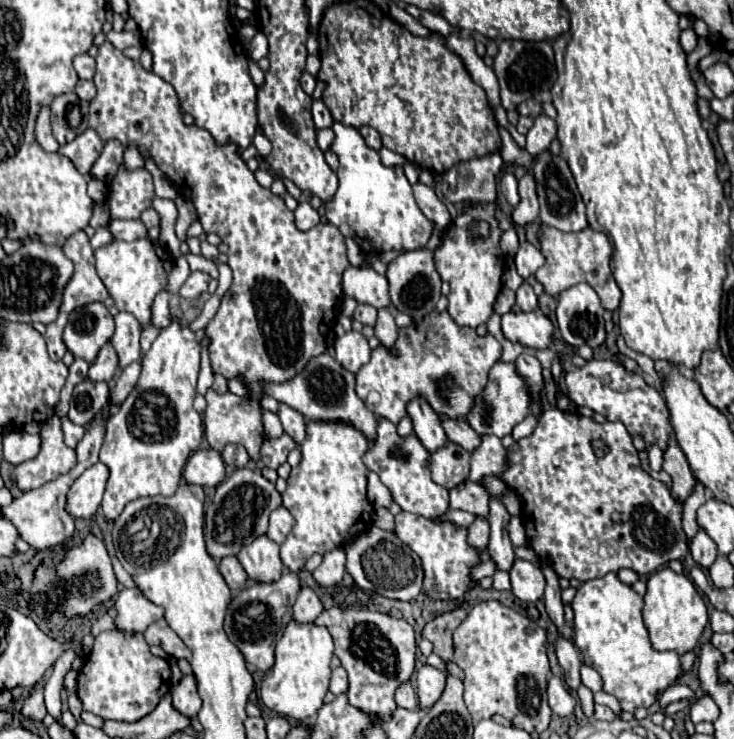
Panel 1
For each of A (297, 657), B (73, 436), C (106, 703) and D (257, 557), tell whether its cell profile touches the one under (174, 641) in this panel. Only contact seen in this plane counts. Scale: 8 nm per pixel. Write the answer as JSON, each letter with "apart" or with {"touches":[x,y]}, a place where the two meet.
{"A":"apart","B":"apart","C":{"touches":[145,640]},"D":"apart"}

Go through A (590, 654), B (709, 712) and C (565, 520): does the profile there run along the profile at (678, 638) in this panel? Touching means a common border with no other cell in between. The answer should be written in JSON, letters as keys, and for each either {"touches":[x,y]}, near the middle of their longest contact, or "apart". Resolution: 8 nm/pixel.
{"A":{"touches":[649,634]},"B":"apart","C":{"touches":[656,570]}}

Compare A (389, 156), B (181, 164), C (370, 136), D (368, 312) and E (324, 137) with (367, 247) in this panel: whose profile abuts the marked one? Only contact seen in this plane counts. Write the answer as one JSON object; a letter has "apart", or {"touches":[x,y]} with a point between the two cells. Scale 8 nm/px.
{"A":{"touches":[384,163]},"B":{"touches":[337,228]},"C":{"touches":[366,143]},"D":"apart","E":{"touches":[333,138]}}

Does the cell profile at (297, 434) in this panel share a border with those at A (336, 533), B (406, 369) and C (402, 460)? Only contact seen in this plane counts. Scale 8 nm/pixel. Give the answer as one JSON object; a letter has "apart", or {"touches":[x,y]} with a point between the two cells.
{"A":{"touches":[305,434]},"B":"apart","C":"apart"}

